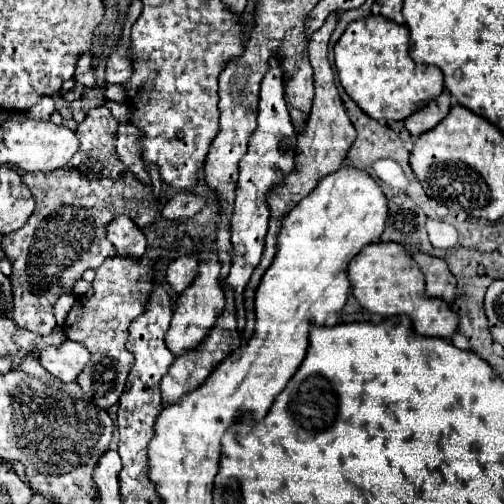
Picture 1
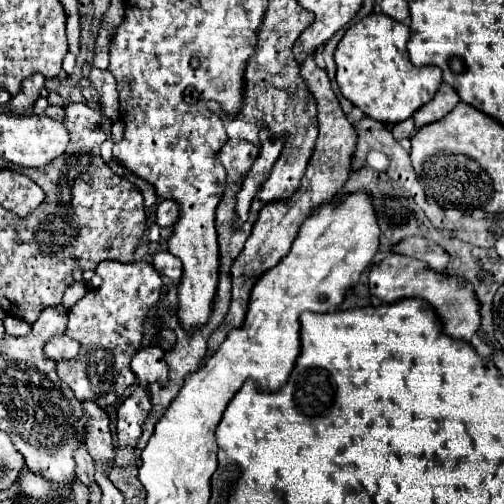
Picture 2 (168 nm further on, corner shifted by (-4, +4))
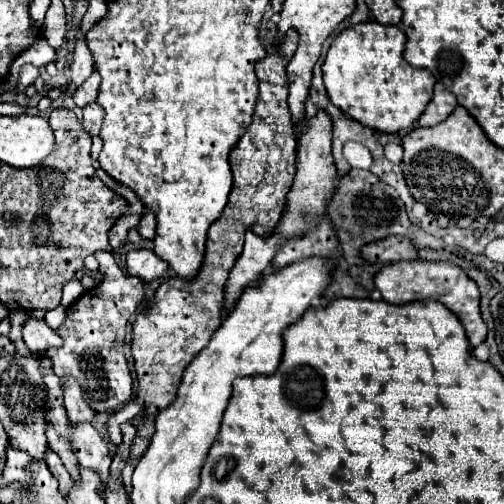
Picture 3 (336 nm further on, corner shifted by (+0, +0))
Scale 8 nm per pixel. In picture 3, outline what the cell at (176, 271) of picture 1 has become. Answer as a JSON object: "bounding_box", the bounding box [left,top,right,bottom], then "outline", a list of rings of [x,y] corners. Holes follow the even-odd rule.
{"bounding_box":[126,248,168,282],"outline":[[[138,248],[126,254],[126,272],[144,282],[152,282],[156,278],[166,276],[168,264],[162,258],[158,258],[152,250]]]}

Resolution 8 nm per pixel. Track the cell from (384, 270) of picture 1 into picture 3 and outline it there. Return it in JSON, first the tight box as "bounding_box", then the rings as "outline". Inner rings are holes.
{"bounding_box":[376,260,486,348],"outline":[[[408,260],[408,262],[396,262],[384,266],[376,278],[376,288],[382,292],[382,298],[390,304],[404,304],[414,300],[438,300],[448,310],[452,310],[460,322],[466,328],[466,336],[470,340],[470,346],[476,348],[486,340],[486,324],[480,316],[480,294],[476,282],[456,264],[452,262],[426,262],[426,260]]]}

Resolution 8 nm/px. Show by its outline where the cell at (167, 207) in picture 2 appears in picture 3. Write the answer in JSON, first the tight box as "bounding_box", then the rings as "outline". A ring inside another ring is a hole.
{"bounding_box":[138,212,156,240],"outline":[[[146,212],[142,218],[140,218],[140,224],[138,224],[138,234],[146,240],[152,240],[154,238],[154,230],[156,230],[156,216],[152,212]]]}

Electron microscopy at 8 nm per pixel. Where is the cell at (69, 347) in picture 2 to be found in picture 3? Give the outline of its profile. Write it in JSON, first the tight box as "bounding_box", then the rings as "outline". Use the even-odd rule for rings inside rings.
{"bounding_box":[22,316,62,352],"outline":[[[28,316],[22,326],[22,336],[32,352],[46,352],[52,346],[62,346],[62,338],[44,320]]]}

